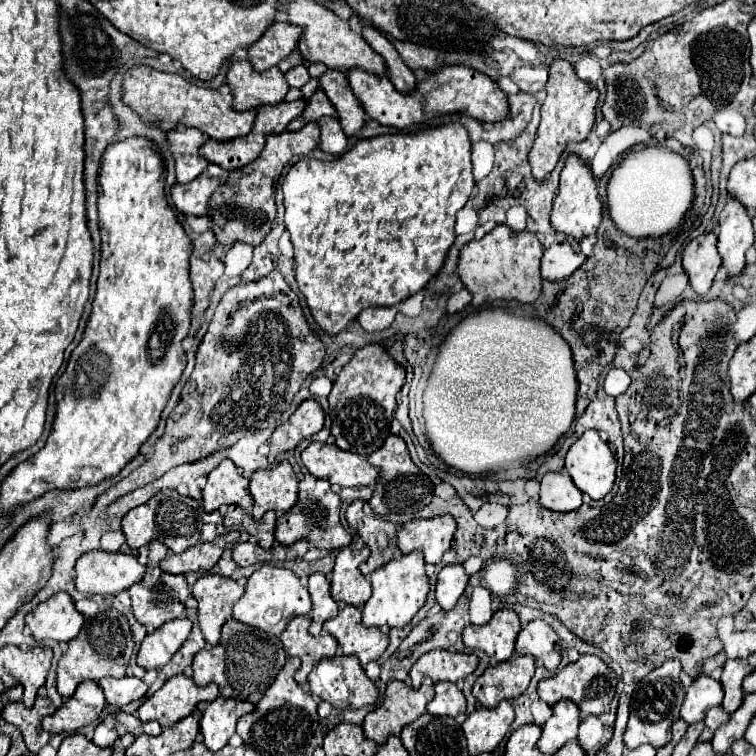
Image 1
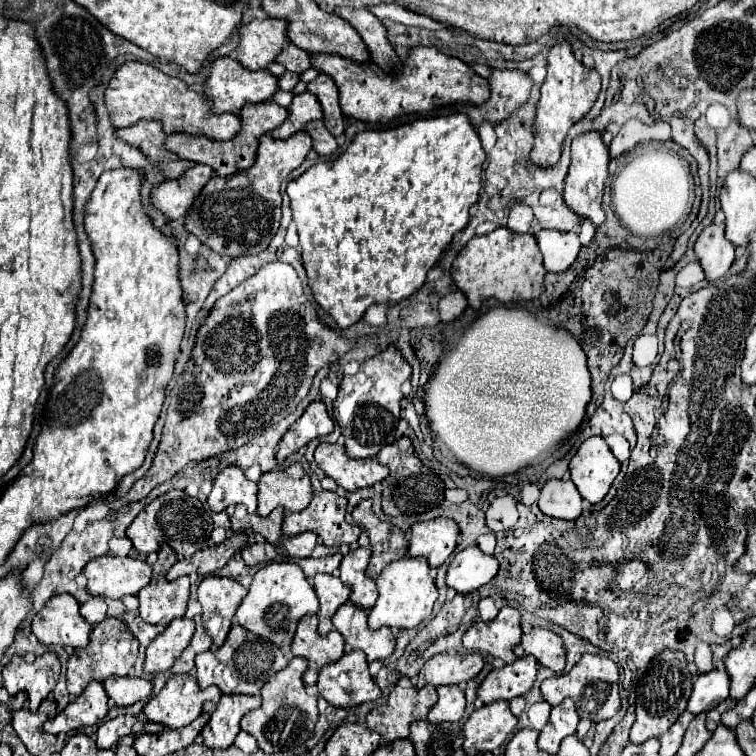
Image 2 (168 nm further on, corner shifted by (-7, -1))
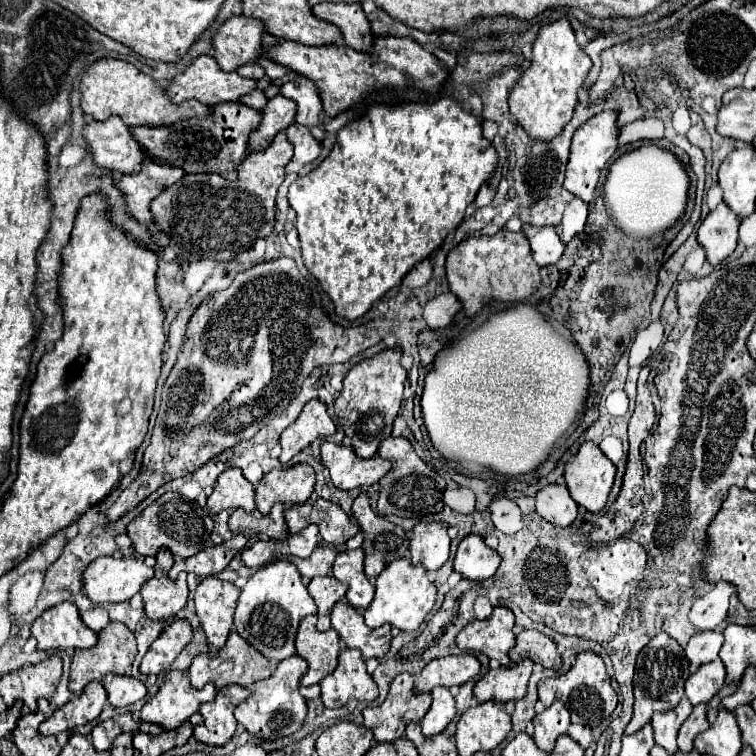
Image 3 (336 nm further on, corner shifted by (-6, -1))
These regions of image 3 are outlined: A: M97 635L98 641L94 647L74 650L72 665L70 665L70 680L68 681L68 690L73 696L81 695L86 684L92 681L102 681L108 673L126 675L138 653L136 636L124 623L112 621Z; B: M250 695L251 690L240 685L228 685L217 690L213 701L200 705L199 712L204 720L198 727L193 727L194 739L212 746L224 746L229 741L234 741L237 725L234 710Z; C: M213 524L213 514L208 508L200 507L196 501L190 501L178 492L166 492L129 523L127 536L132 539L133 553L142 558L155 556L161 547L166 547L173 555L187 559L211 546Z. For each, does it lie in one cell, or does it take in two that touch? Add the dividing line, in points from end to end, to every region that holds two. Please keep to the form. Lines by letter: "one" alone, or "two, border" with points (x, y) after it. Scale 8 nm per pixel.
A: one
B: one
C: one

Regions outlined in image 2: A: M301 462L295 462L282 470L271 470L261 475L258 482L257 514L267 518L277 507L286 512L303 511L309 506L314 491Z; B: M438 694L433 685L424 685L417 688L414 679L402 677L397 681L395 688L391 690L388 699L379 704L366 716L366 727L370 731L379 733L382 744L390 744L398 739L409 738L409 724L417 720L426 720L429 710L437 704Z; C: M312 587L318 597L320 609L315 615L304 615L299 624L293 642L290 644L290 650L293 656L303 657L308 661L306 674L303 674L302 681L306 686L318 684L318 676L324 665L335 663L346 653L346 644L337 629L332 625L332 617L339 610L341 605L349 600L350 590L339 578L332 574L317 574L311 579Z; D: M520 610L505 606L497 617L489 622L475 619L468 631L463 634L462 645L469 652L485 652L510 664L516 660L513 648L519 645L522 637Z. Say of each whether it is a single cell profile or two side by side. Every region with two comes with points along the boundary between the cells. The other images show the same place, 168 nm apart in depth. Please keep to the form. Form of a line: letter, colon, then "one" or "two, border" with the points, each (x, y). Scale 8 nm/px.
A: one
B: one
C: two, border (316, 614), (317, 630), (321, 634), (325, 634), (333, 627)
D: one

